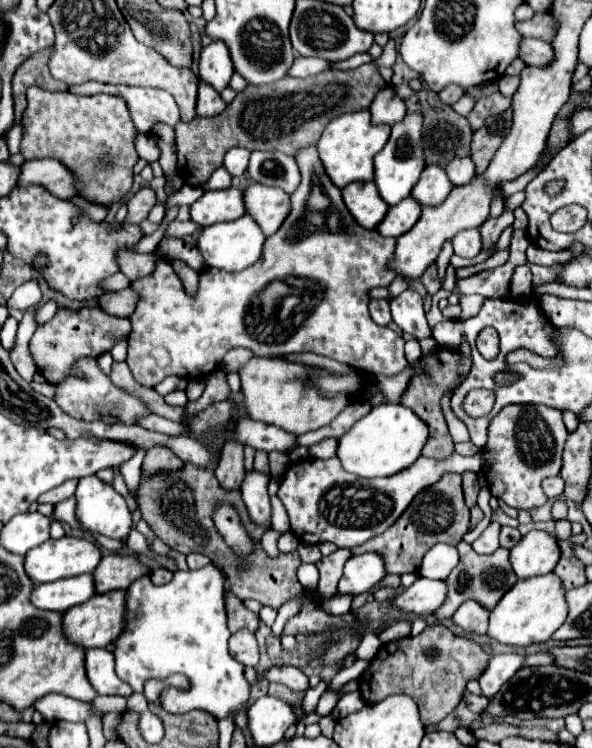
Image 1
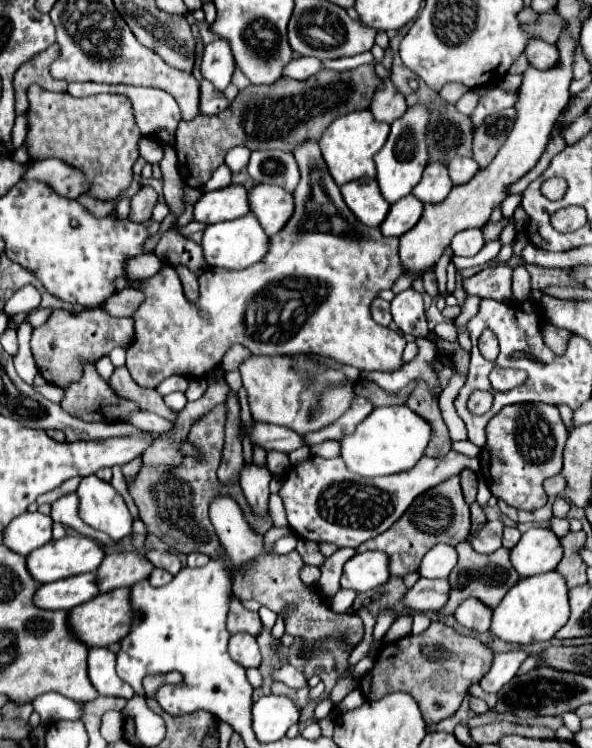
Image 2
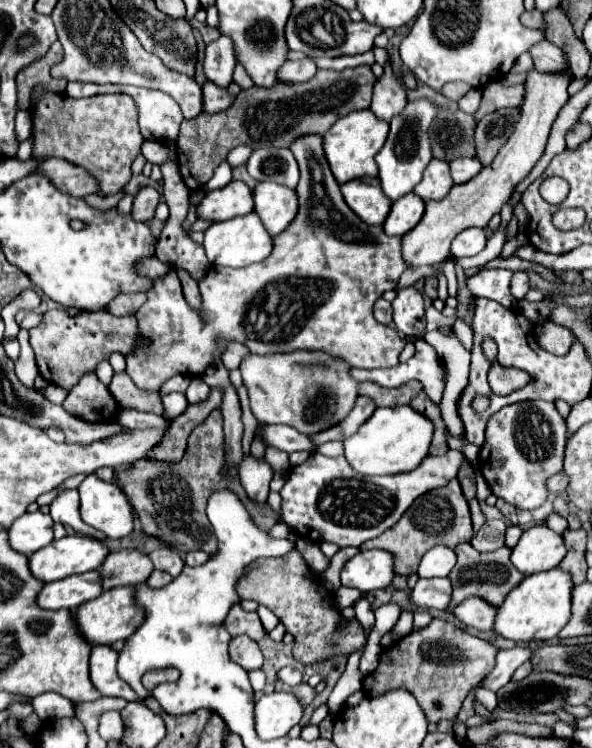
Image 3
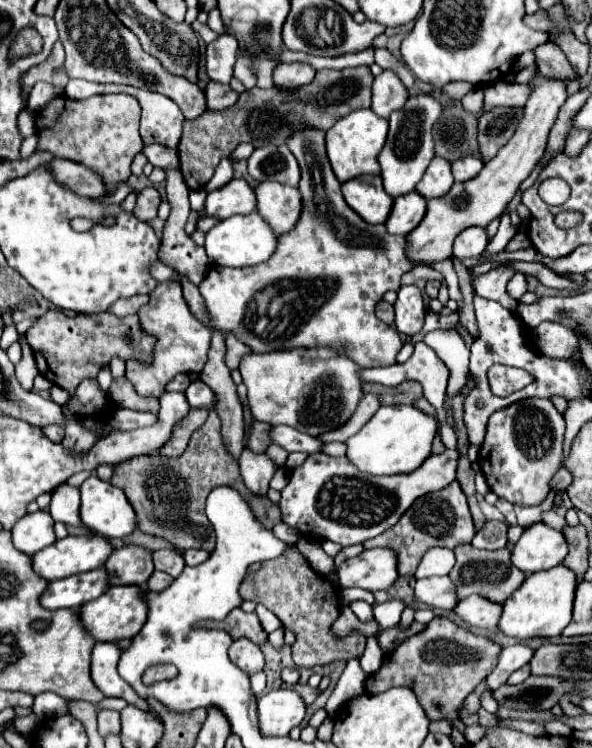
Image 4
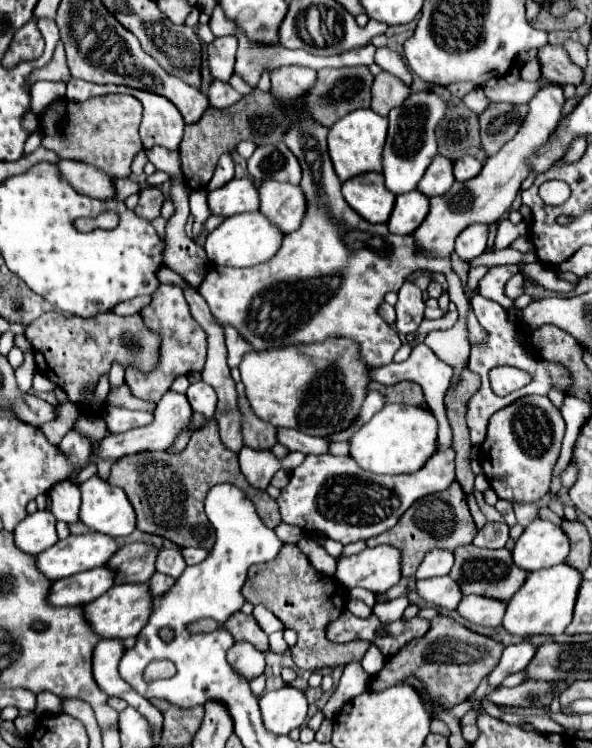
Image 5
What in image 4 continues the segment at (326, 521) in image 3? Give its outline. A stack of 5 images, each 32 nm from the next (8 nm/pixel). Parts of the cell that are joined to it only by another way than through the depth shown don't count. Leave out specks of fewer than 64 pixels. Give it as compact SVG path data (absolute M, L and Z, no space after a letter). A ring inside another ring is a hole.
M446 450L440 456L428 456L420 466L420 474L416 468L410 474L368 476L356 472L352 462L344 456L332 458L322 452L310 454L302 466L290 472L290 480L280 492L282 522L314 540L332 540L340 546L362 544L392 528L416 498L446 488L456 478L458 460L458 450Z

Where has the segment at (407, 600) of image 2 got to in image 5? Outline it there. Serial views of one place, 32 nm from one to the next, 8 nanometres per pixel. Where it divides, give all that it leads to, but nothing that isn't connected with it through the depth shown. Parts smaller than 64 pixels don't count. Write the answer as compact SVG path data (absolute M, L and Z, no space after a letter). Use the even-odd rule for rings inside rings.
M450 576L418 580L418 596L424 602L430 602L436 608L444 608L444 610L454 610L462 598L460 588L454 584Z

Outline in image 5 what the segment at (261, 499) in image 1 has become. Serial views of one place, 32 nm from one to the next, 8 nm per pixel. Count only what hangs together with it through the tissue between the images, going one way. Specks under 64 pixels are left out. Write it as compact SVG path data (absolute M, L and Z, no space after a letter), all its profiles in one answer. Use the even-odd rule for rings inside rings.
M248 446L242 448L240 452L240 470L244 474L244 478L248 480L248 484L254 490L266 490L272 476L278 470L294 470L296 466L300 466L306 458L306 454L302 452L290 452L286 458L278 460L270 450L252 450Z

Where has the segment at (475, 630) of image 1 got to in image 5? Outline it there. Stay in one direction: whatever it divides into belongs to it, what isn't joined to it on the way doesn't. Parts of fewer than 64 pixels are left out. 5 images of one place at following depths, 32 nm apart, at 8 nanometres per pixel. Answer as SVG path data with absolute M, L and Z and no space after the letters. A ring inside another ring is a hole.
M464 596L456 610L462 618L476 626L496 628L504 616L504 602L484 596Z

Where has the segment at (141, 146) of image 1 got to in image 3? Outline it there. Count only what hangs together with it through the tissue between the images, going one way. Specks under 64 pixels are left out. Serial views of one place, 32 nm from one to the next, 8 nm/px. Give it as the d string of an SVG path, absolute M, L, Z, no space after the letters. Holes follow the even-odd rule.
M144 140L144 142L142 142L142 156L144 156L148 162L160 166L160 164L168 158L168 148L166 148L164 144Z

